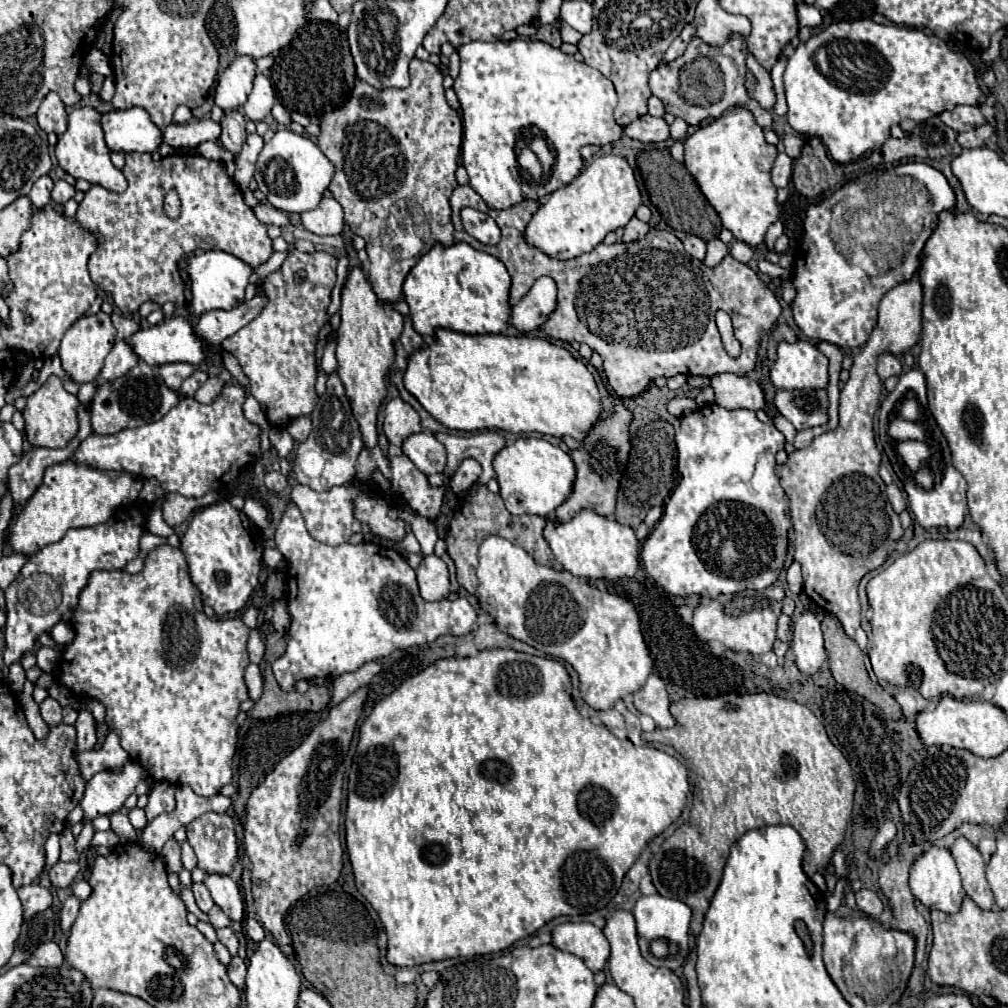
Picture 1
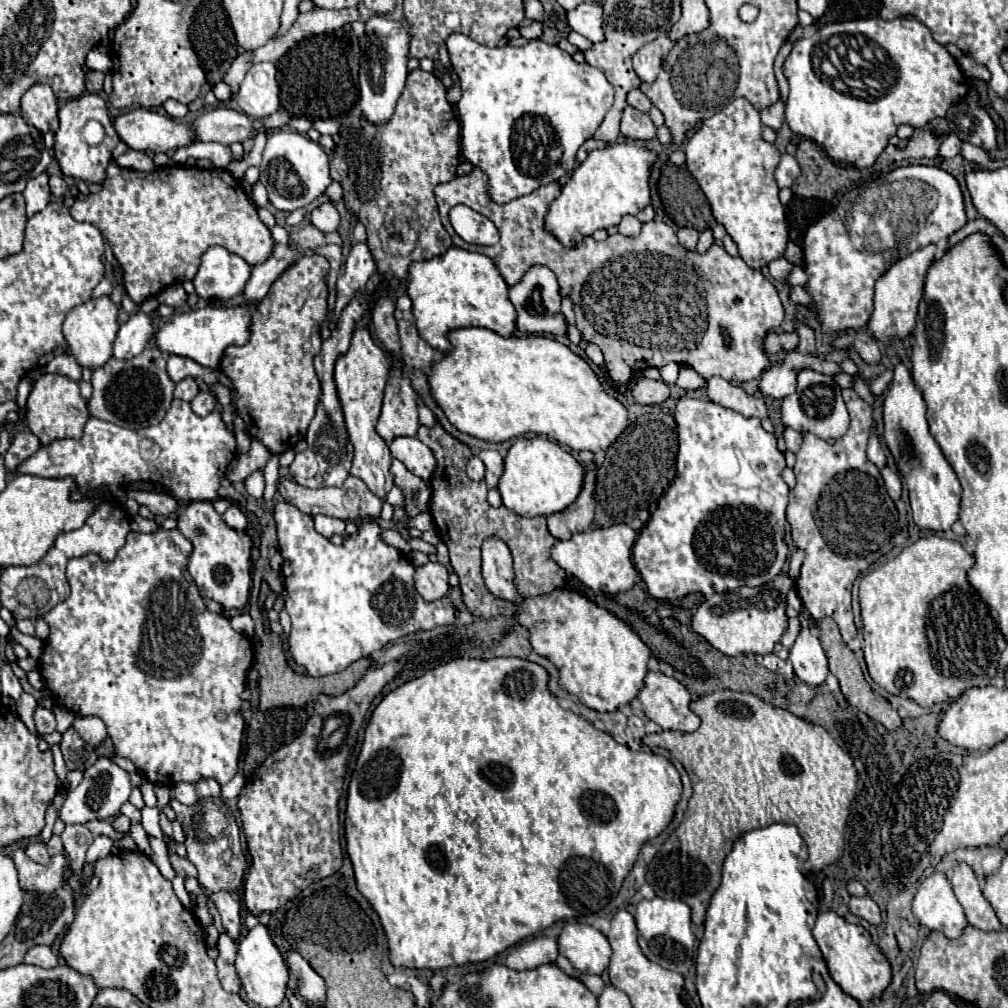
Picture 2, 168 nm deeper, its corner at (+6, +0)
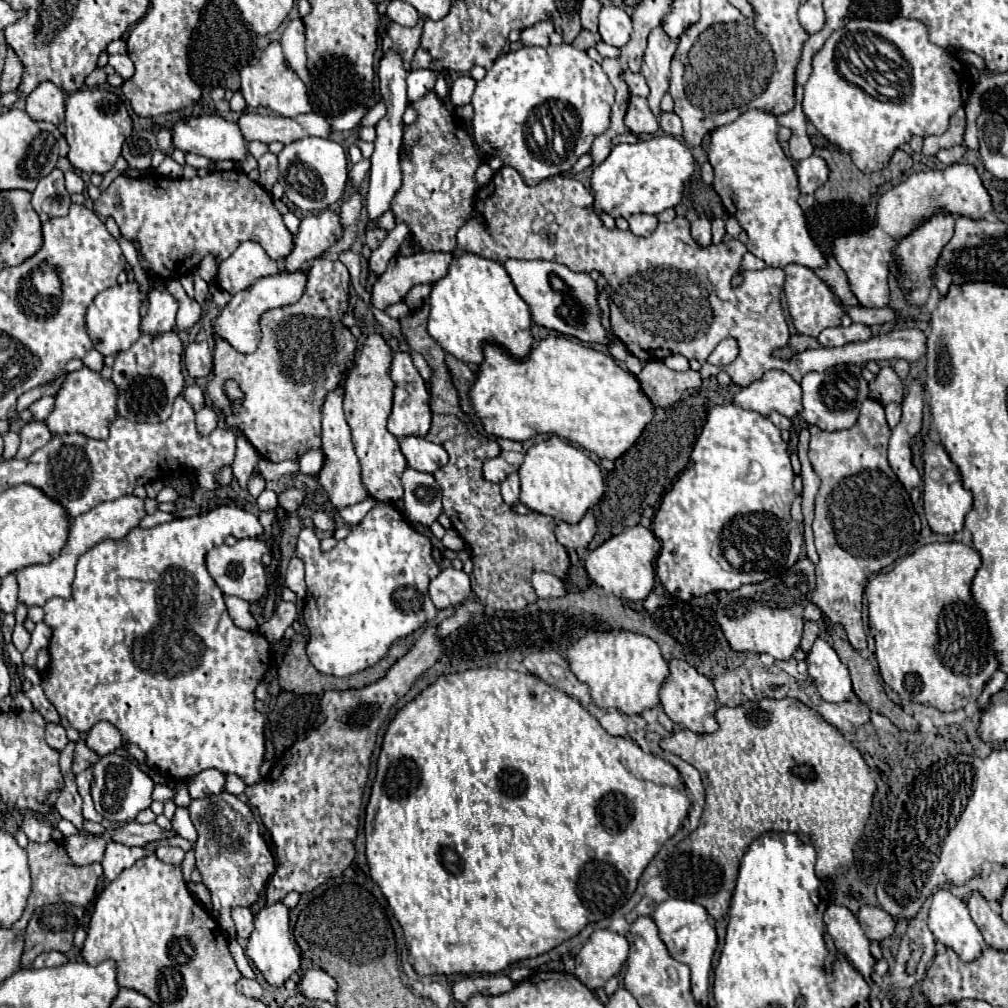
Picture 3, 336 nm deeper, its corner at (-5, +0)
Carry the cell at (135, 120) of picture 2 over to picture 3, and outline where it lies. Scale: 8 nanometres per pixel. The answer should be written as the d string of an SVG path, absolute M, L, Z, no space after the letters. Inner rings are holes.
M204 115L204 117L194 117L188 121L176 123L172 129L174 137L174 147L186 151L186 153L196 153L202 157L208 157L212 161L244 161L248 157L248 141L242 137L242 131L238 129L236 123L230 123L222 117L216 115Z

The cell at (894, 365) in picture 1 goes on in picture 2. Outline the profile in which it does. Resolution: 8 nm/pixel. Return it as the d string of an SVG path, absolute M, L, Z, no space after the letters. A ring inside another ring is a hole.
M857 331L857 333L843 333L835 339L835 345L841 347L855 347L859 351L859 355L863 357L865 363L869 365L879 365L881 363L881 351L879 345L873 337L869 337L865 331Z

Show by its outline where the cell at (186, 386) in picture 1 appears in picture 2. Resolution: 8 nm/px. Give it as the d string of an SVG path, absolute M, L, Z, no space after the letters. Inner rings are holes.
M187 377L175 385L175 397L183 399L183 401L191 401L197 395L197 391L199 391L199 387L193 377Z

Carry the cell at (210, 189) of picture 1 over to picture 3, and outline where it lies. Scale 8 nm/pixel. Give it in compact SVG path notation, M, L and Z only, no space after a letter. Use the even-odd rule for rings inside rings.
M238 169L212 171L206 177L194 177L192 181L184 181L184 179L172 181L160 175L144 175L138 179L118 175L94 201L94 211L102 217L114 217L120 227L120 233L128 241L138 239L142 245L142 255L150 263L152 277L166 281L188 275L208 253L214 253L218 261L224 261L234 253L234 249L242 241L260 243L274 261L286 259L294 249L294 235L286 229L282 215L272 203L270 193L264 187L260 187L256 181L248 179L248 175Z

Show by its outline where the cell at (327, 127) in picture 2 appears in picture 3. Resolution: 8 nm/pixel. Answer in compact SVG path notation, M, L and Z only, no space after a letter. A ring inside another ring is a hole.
M376 103L372 109L370 109L370 113L362 119L362 125L376 125L382 117L386 115L386 103Z

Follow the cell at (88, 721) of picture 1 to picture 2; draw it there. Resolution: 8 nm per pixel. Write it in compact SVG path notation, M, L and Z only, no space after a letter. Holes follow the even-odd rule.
M69 727L63 733L61 751L63 751L63 757L65 757L65 763L67 763L69 771L73 771L73 769L85 771L87 767L91 767L97 761L95 751L89 749L89 745L79 737L79 733L73 727Z

